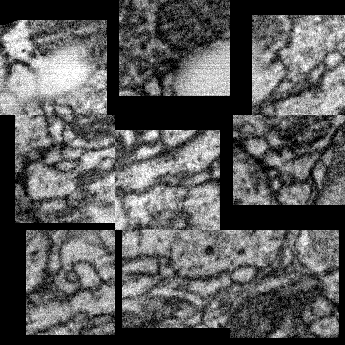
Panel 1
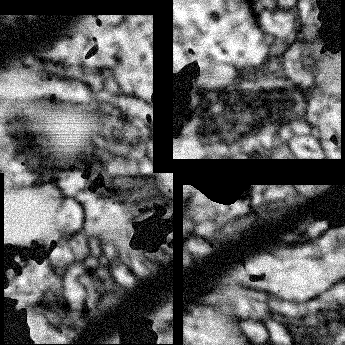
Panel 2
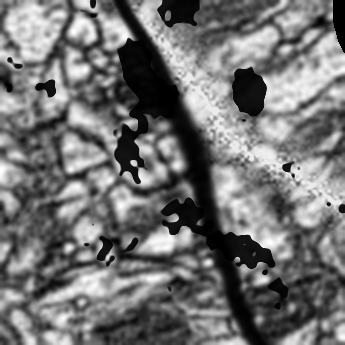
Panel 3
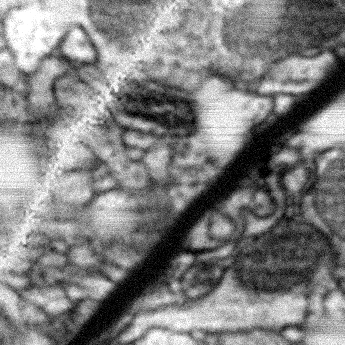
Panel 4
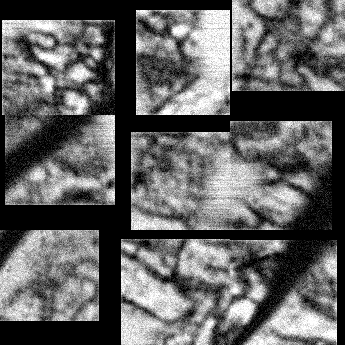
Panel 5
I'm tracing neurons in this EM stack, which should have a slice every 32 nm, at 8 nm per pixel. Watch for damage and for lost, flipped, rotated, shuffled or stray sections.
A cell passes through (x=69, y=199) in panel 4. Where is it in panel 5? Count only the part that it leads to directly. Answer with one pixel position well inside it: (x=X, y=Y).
(x=269, y=4)

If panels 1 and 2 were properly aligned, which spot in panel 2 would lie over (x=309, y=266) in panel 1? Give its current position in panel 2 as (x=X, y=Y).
(x=294, y=81)

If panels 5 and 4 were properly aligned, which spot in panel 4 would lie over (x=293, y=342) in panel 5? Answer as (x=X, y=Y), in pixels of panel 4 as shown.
(x=230, y=336)

